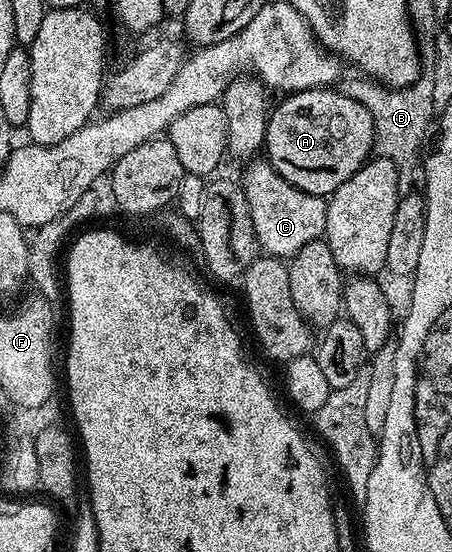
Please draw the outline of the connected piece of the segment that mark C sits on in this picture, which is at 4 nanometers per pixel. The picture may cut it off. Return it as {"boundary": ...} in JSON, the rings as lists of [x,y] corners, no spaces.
{"boundary":[[[269,161],[258,162],[251,162],[247,166],[251,167],[240,177],[240,184],[247,197],[259,248],[267,256],[286,261],[300,253],[304,245],[325,236],[327,200],[313,196],[312,193],[302,192],[289,184],[284,177],[278,175]]]}

